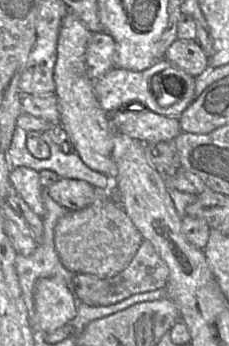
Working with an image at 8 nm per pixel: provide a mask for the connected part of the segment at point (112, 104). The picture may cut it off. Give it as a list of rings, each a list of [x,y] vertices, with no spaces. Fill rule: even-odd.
[[[163,58],[157,61],[151,67],[142,71],[131,71],[120,67],[113,67],[99,79],[94,82],[94,92],[99,103],[99,106],[107,114],[112,114],[121,108],[124,108],[129,103],[138,103],[145,106],[147,109],[164,116],[179,117],[182,112],[189,106],[195,96],[195,78],[189,73],[182,70],[182,72],[192,79],[191,87],[180,87],[179,94],[173,95],[174,98],[179,98],[177,103],[170,106],[159,105],[153,93],[151,92],[151,79],[154,75],[162,72],[163,70],[173,67],[173,63]]]

